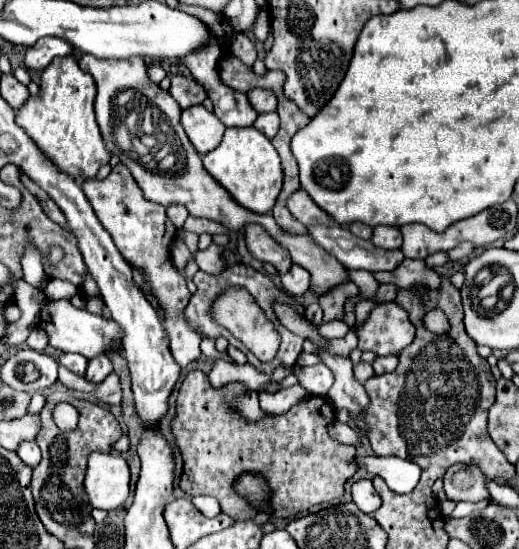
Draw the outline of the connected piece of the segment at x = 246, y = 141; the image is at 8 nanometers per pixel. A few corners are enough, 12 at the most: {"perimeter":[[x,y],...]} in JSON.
{"perimeter":[[254,126],[226,130],[202,162],[240,202],[264,214],[284,172]]}

